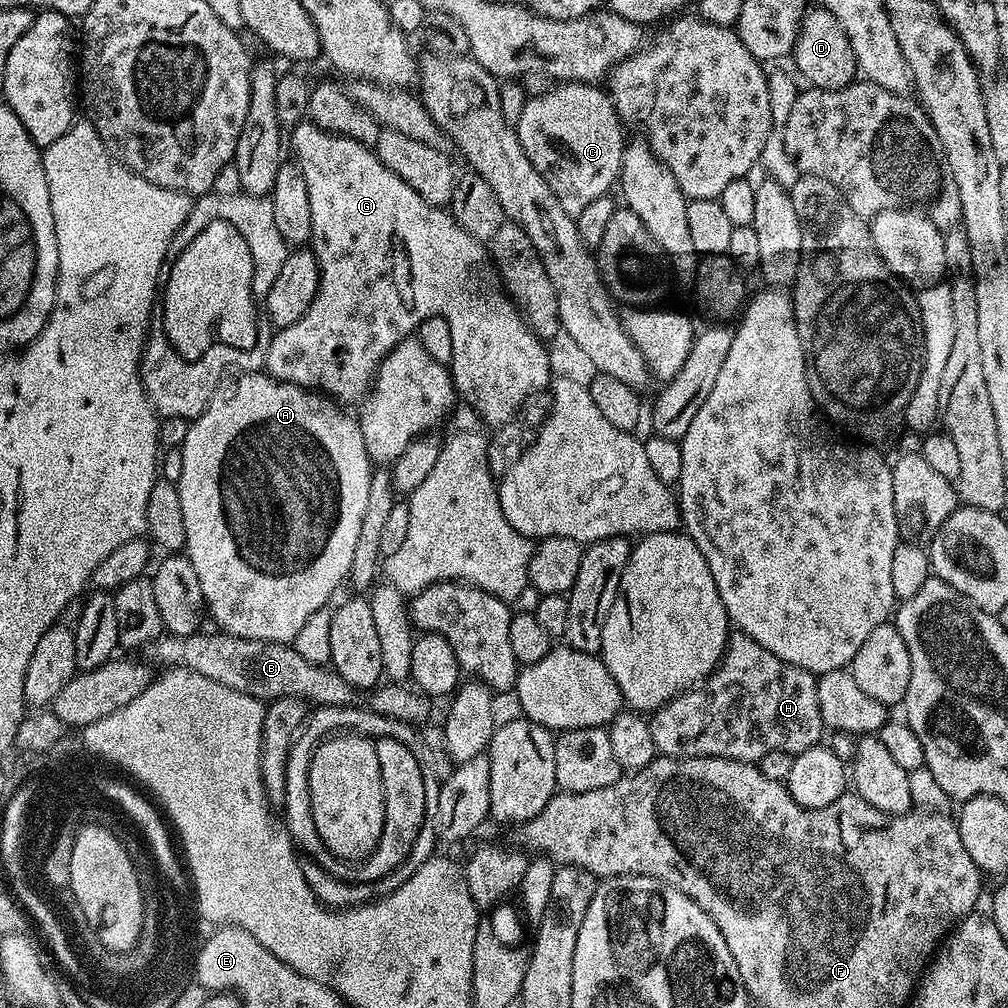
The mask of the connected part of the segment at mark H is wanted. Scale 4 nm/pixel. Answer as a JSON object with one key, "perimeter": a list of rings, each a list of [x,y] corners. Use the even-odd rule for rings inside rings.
{"perimeter":[[[733,631],[720,665],[702,686],[688,689],[651,713],[648,725],[657,753],[674,760],[699,756],[758,762],[770,750],[797,753],[821,743],[826,729],[818,710],[817,677],[782,662],[754,638]]]}

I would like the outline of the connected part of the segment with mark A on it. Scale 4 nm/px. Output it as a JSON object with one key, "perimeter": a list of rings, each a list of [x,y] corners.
{"perimeter":[[[260,370],[241,375],[239,379],[228,397],[223,394],[213,396],[207,410],[189,423],[186,438],[179,447],[182,478],[176,483],[176,488],[186,526],[186,555],[194,566],[194,574],[198,574],[207,615],[211,619],[213,616],[225,633],[244,639],[291,645],[306,620],[325,607],[329,603],[327,600],[335,594],[336,587],[349,579],[354,562],[354,545],[358,543],[358,534],[362,531],[362,514],[366,514],[366,497],[370,494],[374,465],[366,454],[366,442],[362,442],[359,423],[353,417],[351,420],[335,399],[310,388],[287,384],[285,380],[275,380]]]}

